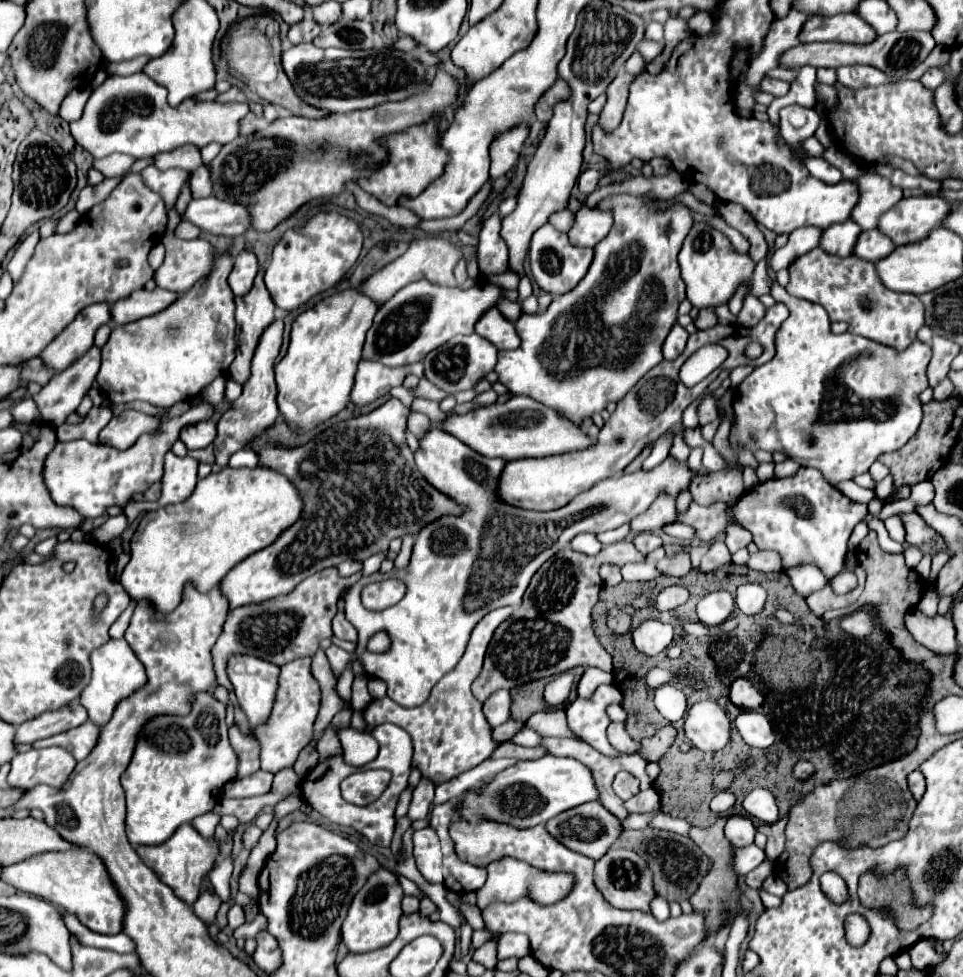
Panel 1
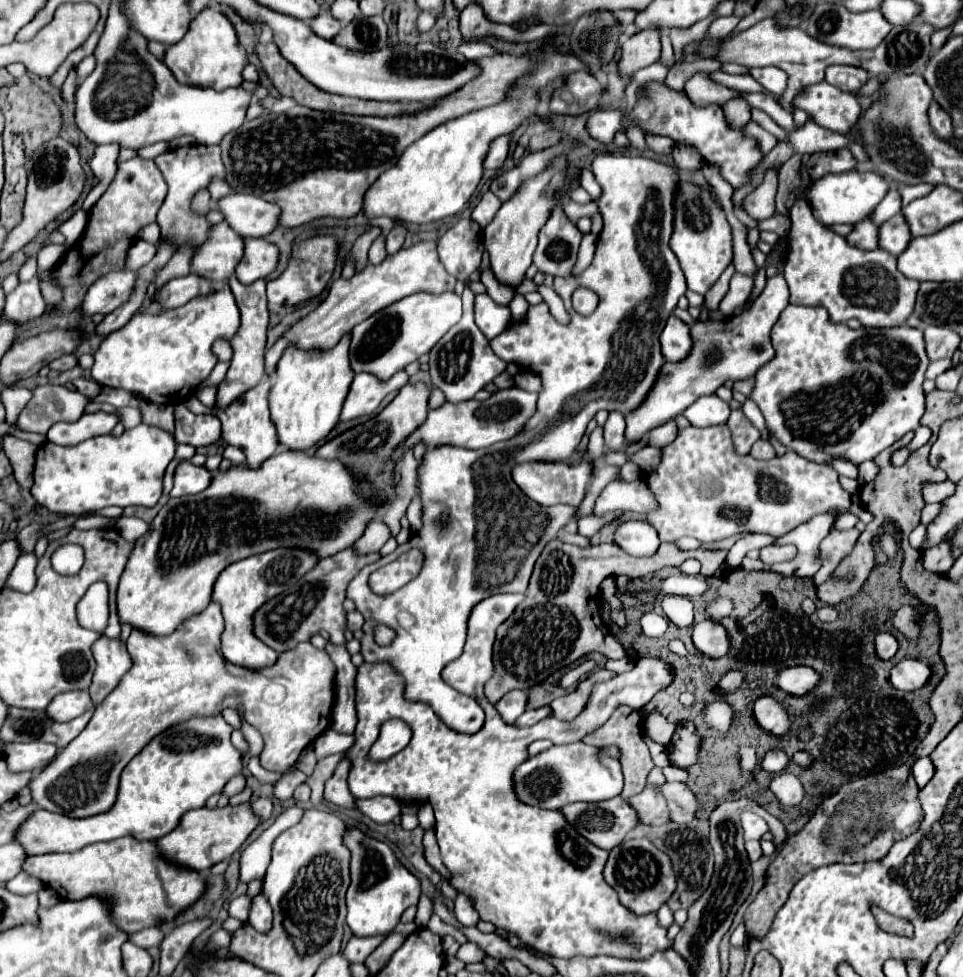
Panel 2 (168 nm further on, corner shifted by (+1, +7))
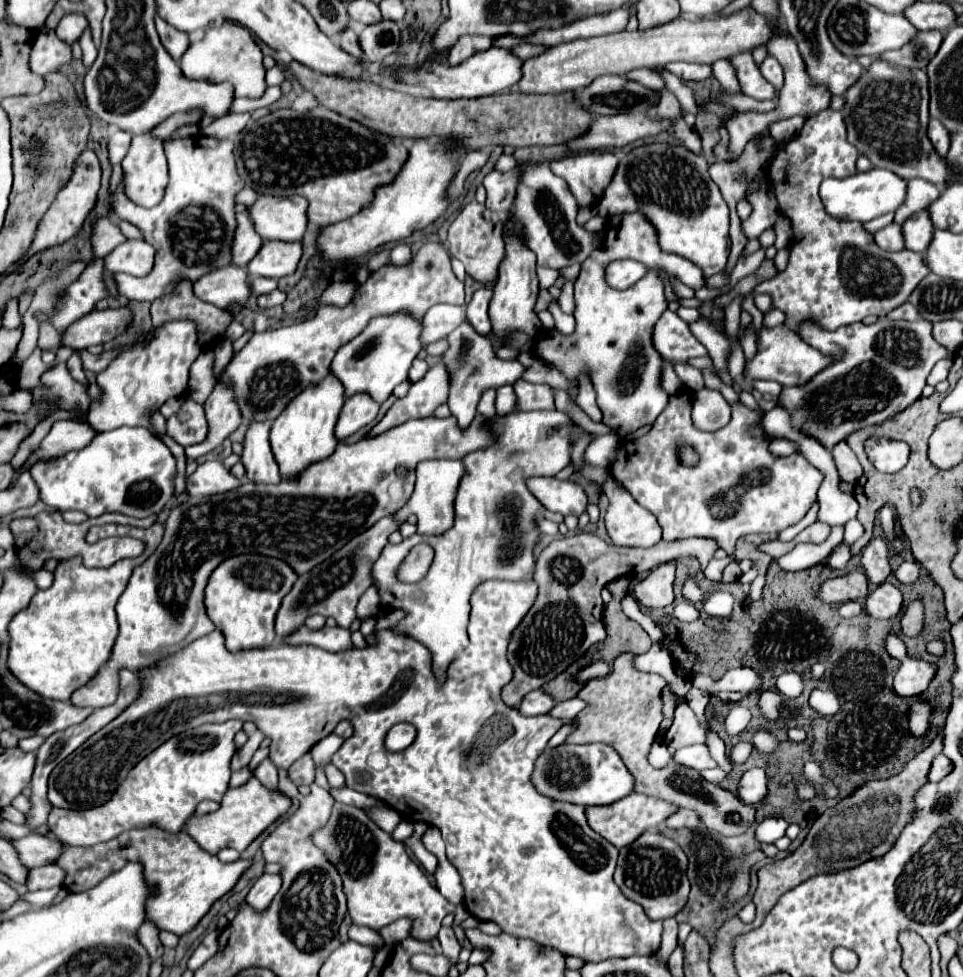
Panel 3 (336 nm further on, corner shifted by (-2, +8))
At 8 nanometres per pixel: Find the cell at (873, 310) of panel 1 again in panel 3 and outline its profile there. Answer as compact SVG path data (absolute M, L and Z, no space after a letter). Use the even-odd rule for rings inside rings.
M828 109L822 111L820 115L814 115L812 119L806 119L802 131L788 143L780 145L778 153L772 157L772 163L768 167L768 175L776 189L776 199L780 203L780 209L792 223L794 239L790 247L788 267L776 277L762 281L754 289L754 293L770 293L772 305L786 313L786 325L790 325L792 329L796 329L796 325L804 319L814 319L828 331L834 331L842 325L862 321L866 315L886 317L892 309L906 303L912 291L918 287L918 283L930 273L928 267L924 267L920 253L906 251L906 249L896 253L882 251L876 247L876 243L872 243L872 235L866 233L860 223L838 221L824 211L824 205L818 197L820 183L826 177L844 179L848 175L854 175L856 159L858 159L858 149L846 141L846 125L842 113Z

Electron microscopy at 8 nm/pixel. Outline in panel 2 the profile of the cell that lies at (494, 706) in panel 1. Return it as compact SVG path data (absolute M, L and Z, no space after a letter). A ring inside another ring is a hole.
M513 690L509 694L505 694L499 704L495 704L495 708L499 710L499 714L503 716L505 722L515 724L515 720L525 712L527 708L527 692L523 690Z

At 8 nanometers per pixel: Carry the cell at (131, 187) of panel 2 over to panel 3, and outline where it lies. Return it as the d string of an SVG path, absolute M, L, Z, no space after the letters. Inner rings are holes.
M152 133L136 135L132 139L130 151L122 161L122 171L124 171L124 195L140 207L156 207L160 199L164 199L164 191L168 185L168 167L166 167L166 155L162 141L154 141Z

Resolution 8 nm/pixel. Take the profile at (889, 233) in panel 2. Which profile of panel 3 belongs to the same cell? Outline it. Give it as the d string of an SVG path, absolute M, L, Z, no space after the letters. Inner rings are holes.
M918 211L912 217L908 217L902 225L902 237L904 247L916 253L924 253L930 239L932 239L932 221L928 219L928 211Z

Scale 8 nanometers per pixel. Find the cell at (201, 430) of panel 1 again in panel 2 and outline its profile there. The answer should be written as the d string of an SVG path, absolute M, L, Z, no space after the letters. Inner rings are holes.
M175 406L175 440L195 448L209 446L221 438L221 422L211 414L193 414L187 406Z

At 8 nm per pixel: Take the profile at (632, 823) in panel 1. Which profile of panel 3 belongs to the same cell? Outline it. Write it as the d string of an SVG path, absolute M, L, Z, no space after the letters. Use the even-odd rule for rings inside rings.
M716 767L701 771L700 776L708 782L718 784L726 777L726 773L721 768Z

